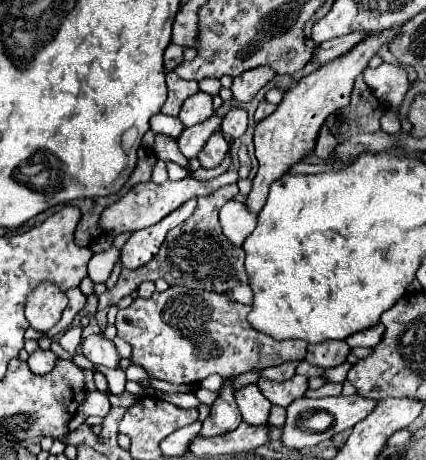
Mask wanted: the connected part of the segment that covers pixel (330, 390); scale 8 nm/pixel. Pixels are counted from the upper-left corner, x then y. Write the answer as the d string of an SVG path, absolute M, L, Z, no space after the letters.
M324 384L320 390L310 390L306 392L306 396L312 396L312 398L324 398L324 396L338 396L342 392L342 384Z

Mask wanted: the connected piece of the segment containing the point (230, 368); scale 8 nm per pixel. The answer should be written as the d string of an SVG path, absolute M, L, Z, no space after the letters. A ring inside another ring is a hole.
M170 286L166 292L154 292L150 298L136 298L128 308L124 310L118 310L116 314L116 328L118 328L118 336L124 338L130 346L132 346L132 354L130 354L130 364L136 364L140 368L144 368L148 372L148 376L156 378L156 380L166 380L170 384L194 384L194 382L202 382L206 376L210 374L218 374L222 378L234 378L234 376L240 376L244 372L250 372L250 370L264 370L268 366L276 366L276 364L284 364L284 362L300 362L304 360L304 354L306 354L306 342L276 342L274 338L268 338L264 334L256 334L256 330L252 330L252 326L248 326L248 316L250 312L250 306L246 304L240 304L240 302L232 302L232 298L228 294L218 294L218 292L208 292L208 290L192 290L192 288L184 288L184 286Z

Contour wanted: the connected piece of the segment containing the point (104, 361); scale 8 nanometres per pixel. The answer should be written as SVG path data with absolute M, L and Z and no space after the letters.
M92 334L92 336L84 338L82 340L82 352L96 366L118 368L118 364L120 364L114 342L108 340L104 334Z

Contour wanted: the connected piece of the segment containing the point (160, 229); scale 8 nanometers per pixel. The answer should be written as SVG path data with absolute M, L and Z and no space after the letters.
M192 198L184 206L176 208L172 214L162 218L156 226L132 232L132 236L128 238L128 242L122 248L122 256L120 256L122 268L136 270L136 268L144 266L146 262L150 262L150 258L154 258L158 254L158 248L164 242L168 230L172 230L174 226L180 226L180 222L184 222L184 218L188 218L188 214L192 214L194 206L196 206L196 198Z

